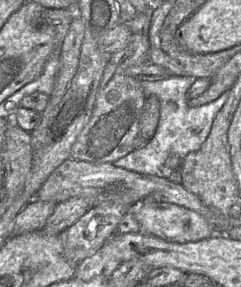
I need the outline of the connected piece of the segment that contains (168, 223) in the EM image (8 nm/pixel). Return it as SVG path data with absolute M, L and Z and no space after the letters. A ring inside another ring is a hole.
M162 201L132 205L141 232L170 242L195 242L214 235L208 221L197 212Z

